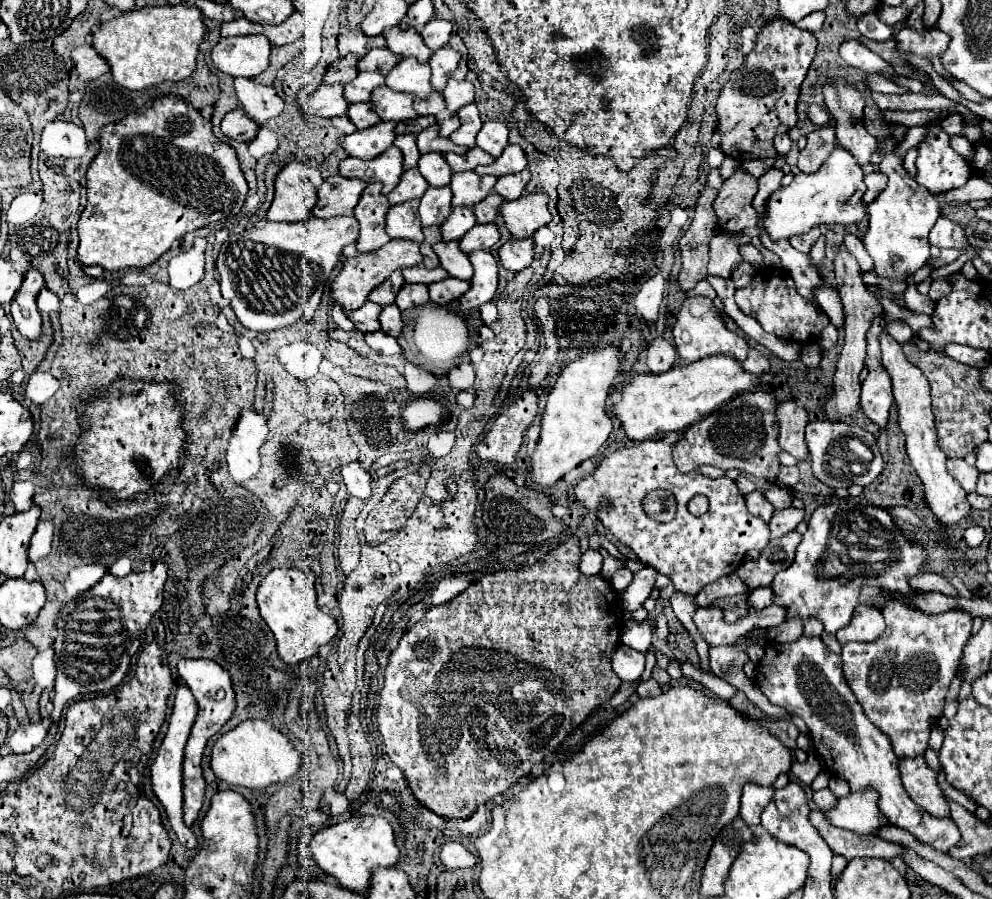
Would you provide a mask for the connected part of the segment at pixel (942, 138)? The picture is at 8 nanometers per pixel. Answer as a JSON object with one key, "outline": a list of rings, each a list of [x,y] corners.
{"outline":[[[932,123],[928,137],[918,145],[914,181],[926,187],[932,195],[962,187],[970,179],[970,167],[948,141],[950,137],[938,127],[938,123]]]}

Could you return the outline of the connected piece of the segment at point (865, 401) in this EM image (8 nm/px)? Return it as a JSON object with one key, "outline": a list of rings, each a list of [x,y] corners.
{"outline":[[[874,329],[868,331],[868,357],[866,357],[868,377],[862,381],[860,405],[872,423],[886,429],[890,407],[894,403],[892,381],[890,381],[890,375],[880,361],[880,349],[876,347],[876,335],[872,335],[872,333],[876,333],[876,331]]]}

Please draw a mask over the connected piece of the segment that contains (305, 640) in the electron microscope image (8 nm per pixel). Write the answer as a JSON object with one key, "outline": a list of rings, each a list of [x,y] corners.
{"outline":[[[272,569],[258,587],[256,601],[262,619],[270,627],[278,643],[278,655],[284,663],[296,665],[304,659],[316,655],[322,645],[330,643],[336,633],[336,621],[322,613],[316,605],[316,589],[314,589],[314,573],[304,573],[300,569]]]}

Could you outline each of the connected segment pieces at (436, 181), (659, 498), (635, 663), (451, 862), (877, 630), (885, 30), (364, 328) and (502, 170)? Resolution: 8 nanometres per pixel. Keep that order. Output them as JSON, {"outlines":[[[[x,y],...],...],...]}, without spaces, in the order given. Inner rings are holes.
{"outlines":[[[[424,153],[418,161],[418,169],[422,173],[422,177],[432,185],[432,187],[444,187],[450,185],[450,177],[452,177],[452,169],[448,167],[446,159],[442,153]]],[[[656,489],[644,497],[644,511],[656,521],[672,521],[672,515],[676,513],[676,499],[670,491]]],[[[620,645],[614,651],[612,661],[614,661],[612,669],[622,681],[638,681],[640,675],[644,673],[644,655],[626,645]]],[[[446,843],[440,851],[440,861],[444,869],[462,869],[476,865],[476,857],[460,843]]],[[[860,603],[860,607],[856,607],[852,621],[842,627],[840,631],[836,631],[836,639],[840,641],[840,645],[848,643],[848,641],[860,641],[860,643],[870,643],[876,641],[882,633],[884,633],[886,625],[884,625],[884,617],[880,613],[878,607]]],[[[876,13],[858,19],[858,31],[864,37],[874,39],[874,41],[888,41],[890,35],[892,35],[892,27],[888,27],[886,23],[882,23]]],[[[366,301],[360,309],[356,309],[352,315],[350,315],[350,321],[356,325],[358,331],[362,333],[372,333],[372,331],[378,331],[380,329],[380,321],[378,321],[378,315],[380,315],[382,307],[372,303],[372,301]]],[[[508,145],[502,155],[498,159],[494,159],[492,165],[488,167],[476,167],[474,171],[478,175],[494,175],[494,177],[502,177],[502,175],[510,175],[510,173],[520,173],[522,169],[526,169],[526,155],[522,151],[520,145]]]]}

